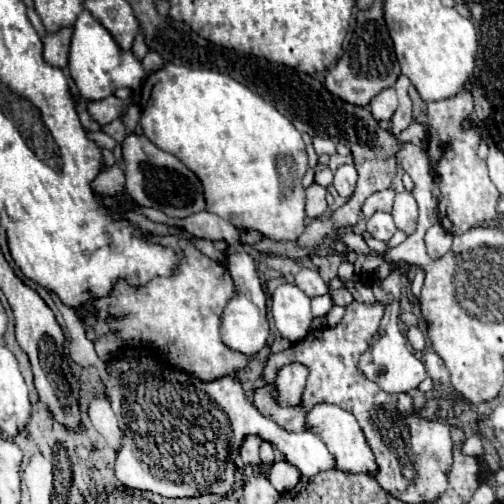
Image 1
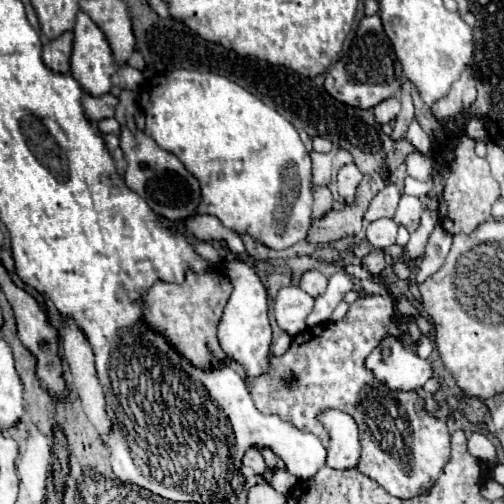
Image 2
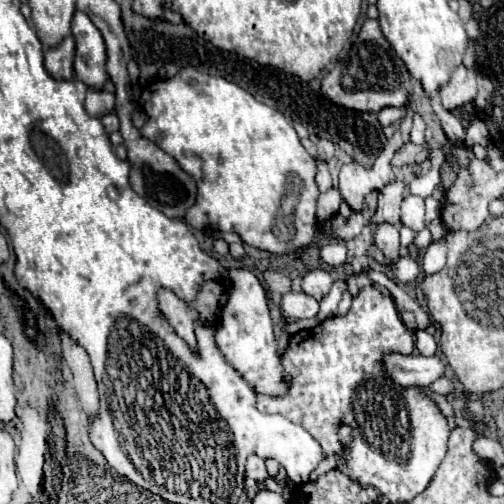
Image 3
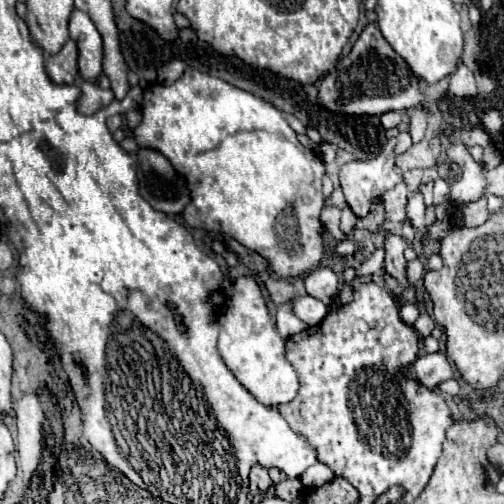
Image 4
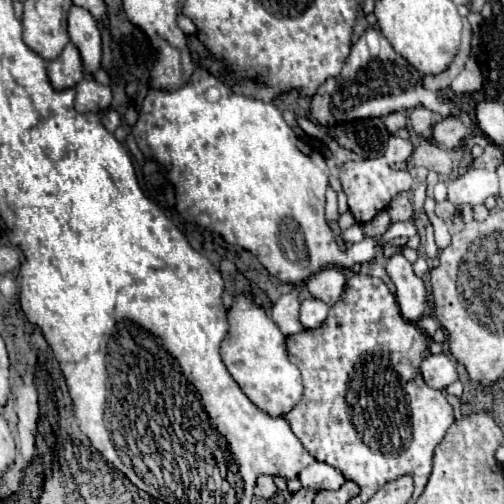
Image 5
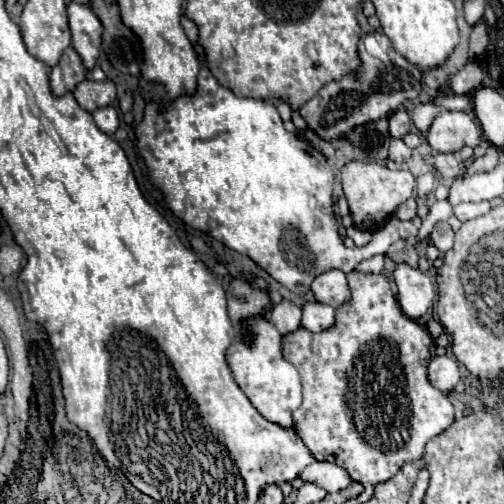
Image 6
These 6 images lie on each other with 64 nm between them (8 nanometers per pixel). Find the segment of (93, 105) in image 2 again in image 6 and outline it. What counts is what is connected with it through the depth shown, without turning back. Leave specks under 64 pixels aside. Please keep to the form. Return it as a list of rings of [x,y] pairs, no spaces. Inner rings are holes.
[[[84,80],[74,88],[74,96],[76,96],[76,102],[80,104],[80,108],[94,112],[94,110],[110,106],[114,102],[116,86],[110,80],[104,80],[104,82]]]

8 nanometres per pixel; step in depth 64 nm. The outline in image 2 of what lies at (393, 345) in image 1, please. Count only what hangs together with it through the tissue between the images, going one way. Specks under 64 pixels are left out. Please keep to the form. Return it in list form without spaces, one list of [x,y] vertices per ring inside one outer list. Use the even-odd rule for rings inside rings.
[[[386,336],[364,364],[376,380],[396,392],[422,388],[426,380],[432,378],[430,362],[418,358],[400,338],[394,336]]]

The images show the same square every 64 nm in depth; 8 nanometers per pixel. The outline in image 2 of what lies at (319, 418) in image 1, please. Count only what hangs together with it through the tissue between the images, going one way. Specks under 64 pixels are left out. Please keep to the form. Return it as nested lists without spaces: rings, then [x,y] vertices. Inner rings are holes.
[[[324,410],[318,420],[324,424],[330,440],[328,440],[326,466],[333,469],[352,469],[360,459],[360,440],[358,426],[346,412],[340,410]]]

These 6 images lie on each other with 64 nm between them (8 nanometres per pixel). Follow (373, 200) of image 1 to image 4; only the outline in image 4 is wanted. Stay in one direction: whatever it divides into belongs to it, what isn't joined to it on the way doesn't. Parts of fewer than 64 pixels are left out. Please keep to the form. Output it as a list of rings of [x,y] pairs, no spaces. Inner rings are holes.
[[[400,182],[400,184],[396,184],[396,188],[390,188],[388,192],[384,192],[382,206],[384,206],[386,220],[404,222],[406,220],[406,212],[404,212],[406,200],[408,200],[408,190],[406,190],[404,182]]]

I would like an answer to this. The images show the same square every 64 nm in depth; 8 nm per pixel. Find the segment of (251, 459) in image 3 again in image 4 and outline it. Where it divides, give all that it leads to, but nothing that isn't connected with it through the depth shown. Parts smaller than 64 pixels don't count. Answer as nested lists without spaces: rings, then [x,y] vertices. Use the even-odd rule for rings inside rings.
[[[254,464],[254,466],[252,466],[250,480],[254,480],[262,492],[272,486],[272,480],[270,480],[270,476],[268,476],[268,470],[266,470],[264,466],[260,466],[260,464]]]

